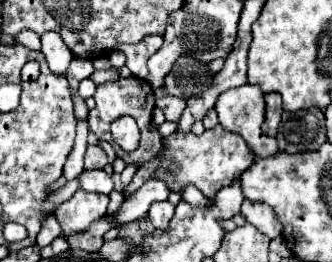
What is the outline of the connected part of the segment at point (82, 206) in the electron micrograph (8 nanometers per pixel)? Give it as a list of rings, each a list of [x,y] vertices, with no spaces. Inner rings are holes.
[[[77,189],[75,195],[55,209],[55,217],[63,229],[63,237],[69,233],[85,233],[93,221],[105,217],[109,197],[101,193],[87,193]]]

